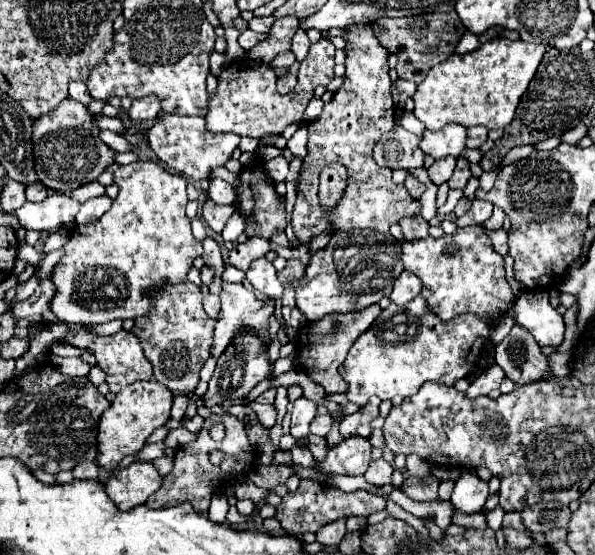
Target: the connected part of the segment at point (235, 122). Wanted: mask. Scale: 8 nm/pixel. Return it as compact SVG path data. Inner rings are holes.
M321 38L319 42L311 44L307 58L301 62L299 80L293 92L279 94L276 88L277 76L273 69L283 67L283 53L276 56L271 64L241 58L233 60L223 74L219 76L217 96L209 98L209 112L205 116L207 130L211 132L233 132L237 136L249 138L263 138L267 134L283 134L285 126L299 124L303 120L303 112L313 98L313 90L319 84L329 84L333 80L333 54L335 46L329 38Z

